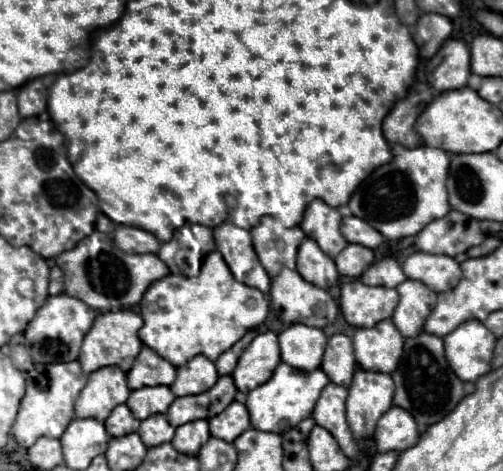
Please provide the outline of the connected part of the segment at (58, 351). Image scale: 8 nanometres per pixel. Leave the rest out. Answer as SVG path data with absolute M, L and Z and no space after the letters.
M58 294L50 296L46 304L36 312L34 320L28 324L24 336L26 336L26 346L32 350L32 360L38 364L52 364L52 362L68 362L76 360L80 354L80 344L92 328L92 320L96 318L96 312L88 308L82 300L76 300L68 294Z

